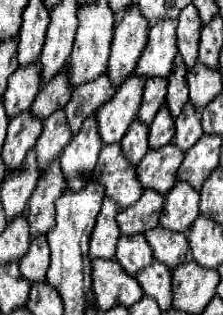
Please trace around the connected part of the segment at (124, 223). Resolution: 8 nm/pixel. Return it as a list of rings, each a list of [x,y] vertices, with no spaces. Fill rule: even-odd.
[[[145,189],[141,199],[119,211],[117,221],[119,221],[119,229],[123,235],[135,235],[135,233],[145,233],[153,227],[159,225],[159,213],[163,209],[163,201],[165,195],[163,193],[155,193],[153,189]]]

